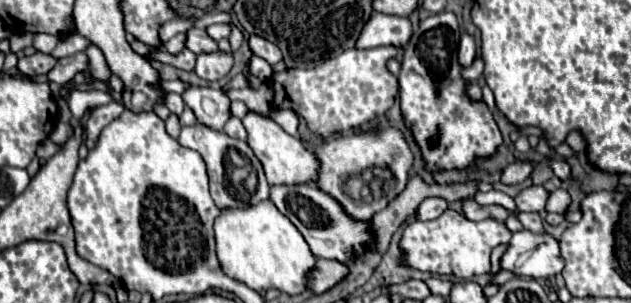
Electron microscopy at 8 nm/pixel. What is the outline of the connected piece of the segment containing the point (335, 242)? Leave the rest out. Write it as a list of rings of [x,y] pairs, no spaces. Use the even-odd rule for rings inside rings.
[[[312,184],[270,186],[270,200],[300,230],[300,234],[304,236],[316,258],[350,262],[350,258],[358,254],[362,246],[368,244],[372,238],[368,222],[356,222],[350,216],[346,216],[342,206],[332,196],[328,196],[326,192],[318,190]]]

